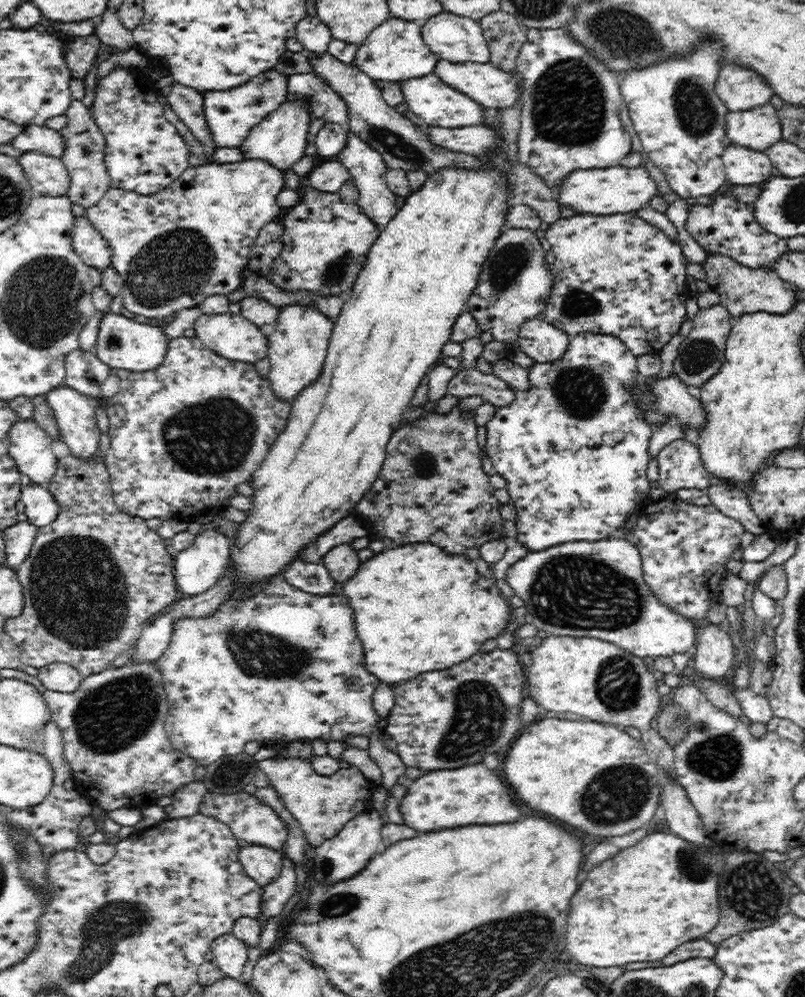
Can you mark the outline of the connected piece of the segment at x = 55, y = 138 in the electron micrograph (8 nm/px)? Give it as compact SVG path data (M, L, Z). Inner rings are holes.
M27 126L10 142L22 152L38 151L54 158L62 158L64 135L46 126Z

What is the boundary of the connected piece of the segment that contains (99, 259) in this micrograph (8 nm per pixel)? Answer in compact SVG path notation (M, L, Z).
M85 215L84 217L74 216L71 241L71 247L74 248L75 253L78 253L78 257L82 258L82 261L90 268L102 270L111 266L112 249L110 249L110 244L106 243L104 235L93 226L93 223Z

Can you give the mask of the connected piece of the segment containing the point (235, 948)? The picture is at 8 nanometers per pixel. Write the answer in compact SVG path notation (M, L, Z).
M221 935L211 943L214 965L225 973L226 977L241 980L244 966L248 962L248 946L236 936Z

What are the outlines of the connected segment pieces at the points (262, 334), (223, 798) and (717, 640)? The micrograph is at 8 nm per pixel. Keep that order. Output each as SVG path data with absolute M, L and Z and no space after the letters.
M228 312L209 315L202 313L193 328L195 335L206 348L231 361L255 363L257 360L267 357L267 330L256 326L241 314L235 315Z
M245 791L236 792L236 794L207 792L199 804L199 813L226 823L242 845L257 843L258 846L268 846L272 850L282 851L284 843L287 841L288 826L276 813L276 810Z
M706 623L697 629L697 644L694 652L696 670L713 680L724 680L734 669L734 645L728 631L720 625Z

